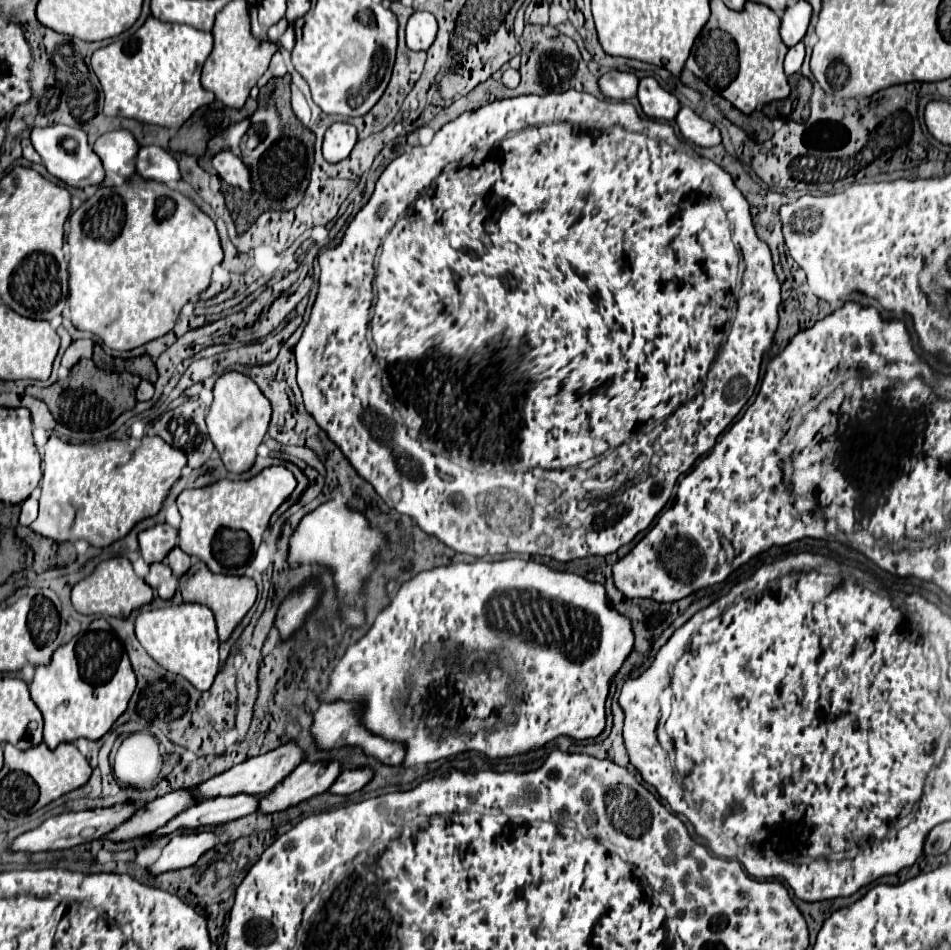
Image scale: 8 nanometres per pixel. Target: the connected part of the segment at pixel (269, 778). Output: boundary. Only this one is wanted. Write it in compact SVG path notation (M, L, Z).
M286 742L286 746L278 746L262 756L254 756L248 758L246 762L232 766L230 770L210 778L204 784L198 784L194 790L196 798L216 798L216 796L232 796L232 794L266 794L266 790L272 790L274 786L278 786L278 782L282 782L282 778L286 778L286 774L290 774L290 770L294 770L294 766L300 766L304 762L304 750L296 744L296 742Z

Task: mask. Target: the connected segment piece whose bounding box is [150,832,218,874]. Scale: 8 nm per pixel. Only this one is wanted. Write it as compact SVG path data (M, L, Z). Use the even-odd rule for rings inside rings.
M192 832L192 834L174 834L170 844L162 850L162 856L150 866L152 874L162 874L168 870L180 870L194 866L198 858L212 850L218 844L214 832Z

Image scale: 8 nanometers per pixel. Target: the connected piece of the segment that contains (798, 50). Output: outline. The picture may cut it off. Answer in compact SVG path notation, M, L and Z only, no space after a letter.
M800 42L800 44L796 44L794 48L790 48L788 54L786 54L786 60L784 60L784 70L786 70L786 74L790 76L790 74L798 72L800 66L802 66L802 62L804 62L804 44Z

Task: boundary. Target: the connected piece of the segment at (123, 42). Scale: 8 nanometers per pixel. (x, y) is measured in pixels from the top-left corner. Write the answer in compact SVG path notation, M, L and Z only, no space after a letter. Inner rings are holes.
M150 16L142 28L138 28L132 36L126 32L118 36L116 42L96 50L92 54L92 68L104 90L104 114L106 116L124 116L134 118L146 124L160 124L166 128L180 128L200 106L212 104L216 98L200 84L200 74L206 58L210 56L214 46L212 32L194 30L186 24L166 24L158 18Z

